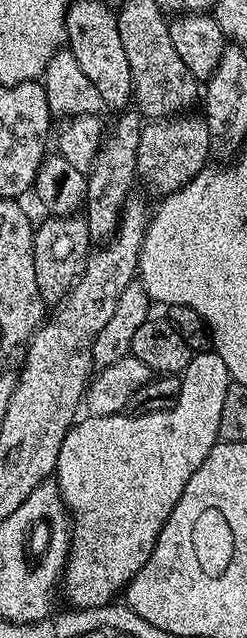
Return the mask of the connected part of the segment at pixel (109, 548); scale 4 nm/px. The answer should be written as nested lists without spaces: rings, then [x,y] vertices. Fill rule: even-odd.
[[[215,351],[197,352],[180,377],[180,394],[176,405],[166,411],[113,417],[85,416],[69,429],[62,439],[62,451],[58,451],[58,463],[54,480],[60,488],[64,506],[74,522],[72,550],[62,578],[63,588],[68,588],[68,601],[80,609],[100,609],[113,604],[116,597],[127,590],[128,584],[146,567],[150,551],[166,523],[174,503],[182,499],[190,475],[202,467],[202,459],[221,440],[220,420],[222,403],[226,403],[226,391],[230,384],[226,363]]]

